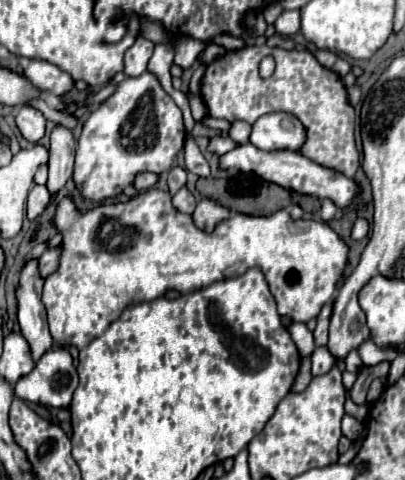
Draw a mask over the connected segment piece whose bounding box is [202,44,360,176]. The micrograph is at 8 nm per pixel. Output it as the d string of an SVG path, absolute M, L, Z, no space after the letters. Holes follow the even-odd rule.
M266 44L226 52L222 58L206 66L206 74L202 78L202 98L214 118L224 118L228 122L246 120L252 124L268 112L294 114L306 130L306 142L302 146L302 154L306 158L344 172L346 176L354 176L358 170L360 160L354 144L356 114L348 102L346 86L336 72L320 66L310 52L288 52ZM268 54L274 56L276 70L270 78L262 78L258 74L258 64Z

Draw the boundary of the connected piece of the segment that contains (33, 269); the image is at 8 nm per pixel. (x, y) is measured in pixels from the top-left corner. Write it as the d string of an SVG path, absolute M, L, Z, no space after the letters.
M38 258L24 262L16 280L18 324L32 348L32 358L38 360L52 348L52 338L46 322L46 308L42 306L44 278L38 274Z

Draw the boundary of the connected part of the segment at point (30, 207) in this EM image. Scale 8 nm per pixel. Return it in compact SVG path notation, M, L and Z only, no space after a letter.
M34 186L28 194L28 202L26 202L26 218L32 222L36 220L48 206L50 202L50 194L46 190L46 186Z

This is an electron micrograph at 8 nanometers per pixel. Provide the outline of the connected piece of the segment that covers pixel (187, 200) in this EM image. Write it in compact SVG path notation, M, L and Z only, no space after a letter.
M182 188L172 196L172 204L176 210L180 210L184 214L192 214L194 206L196 206L196 198L188 192L188 188Z

